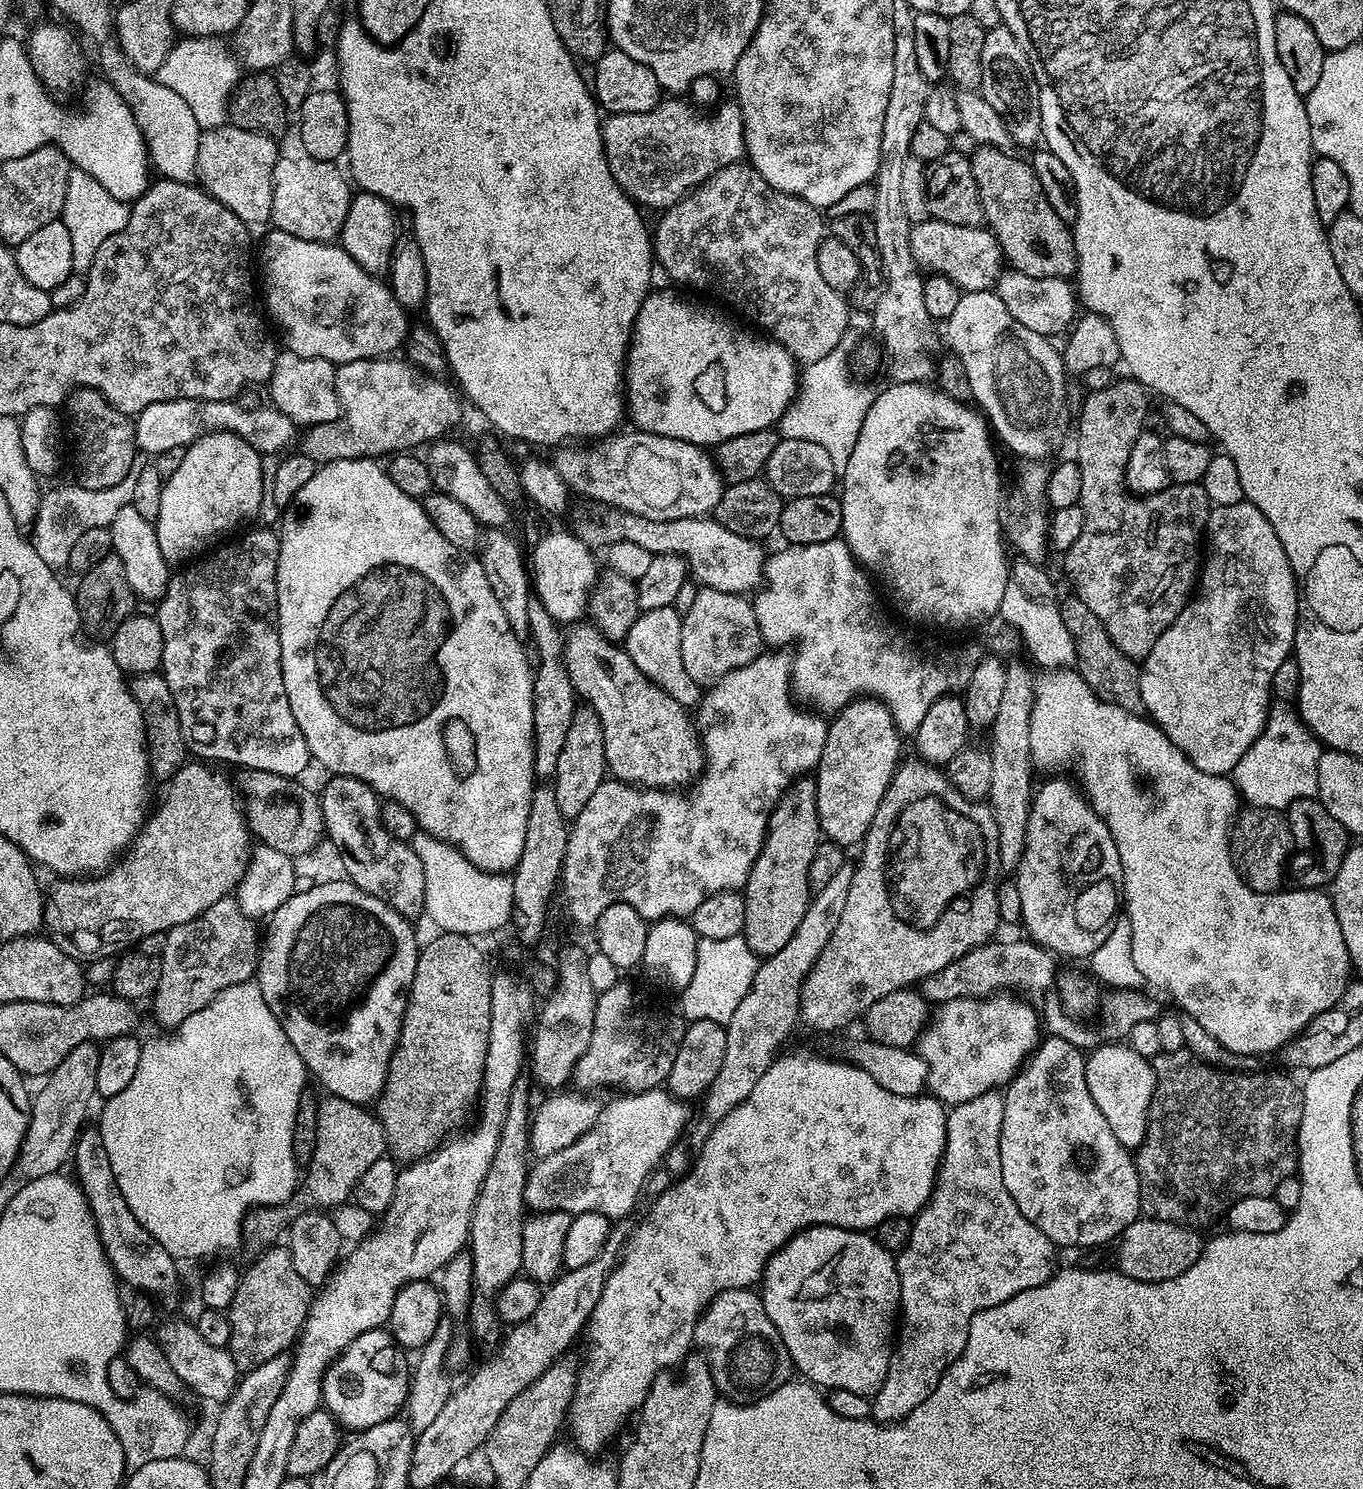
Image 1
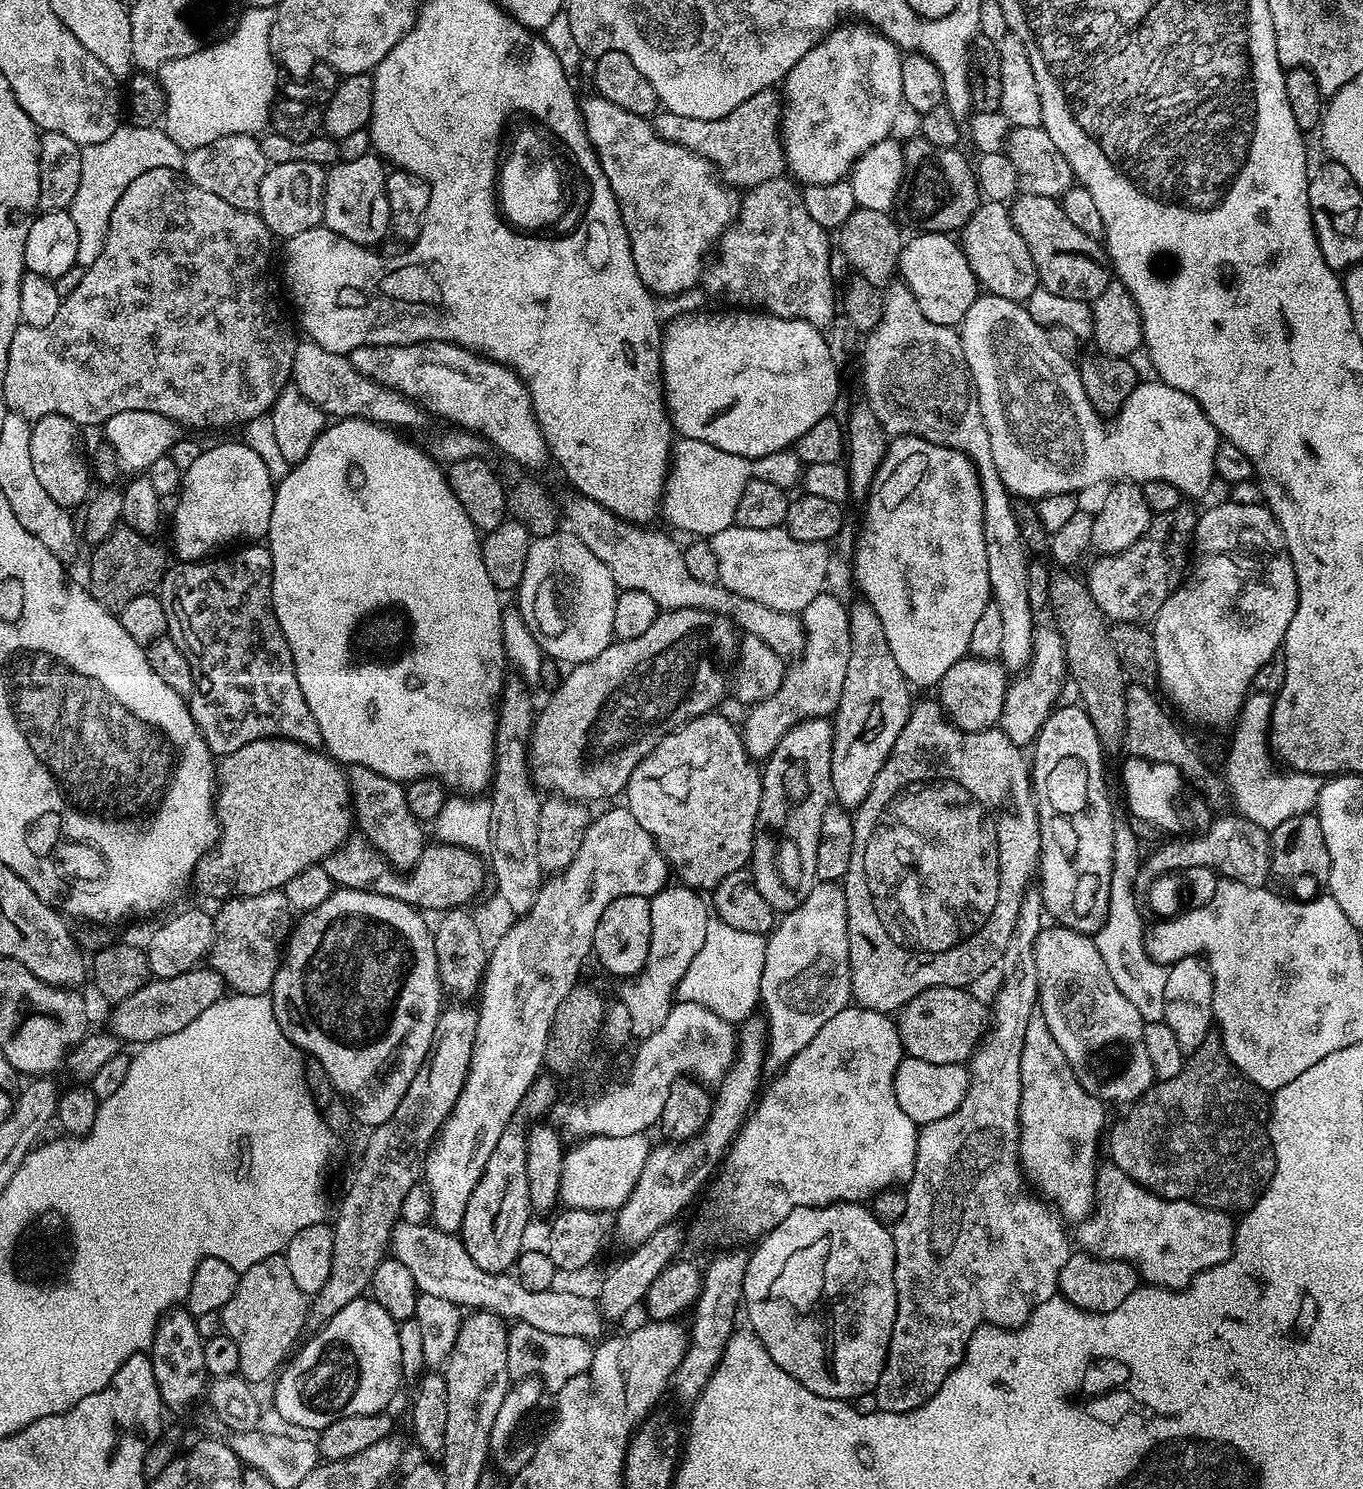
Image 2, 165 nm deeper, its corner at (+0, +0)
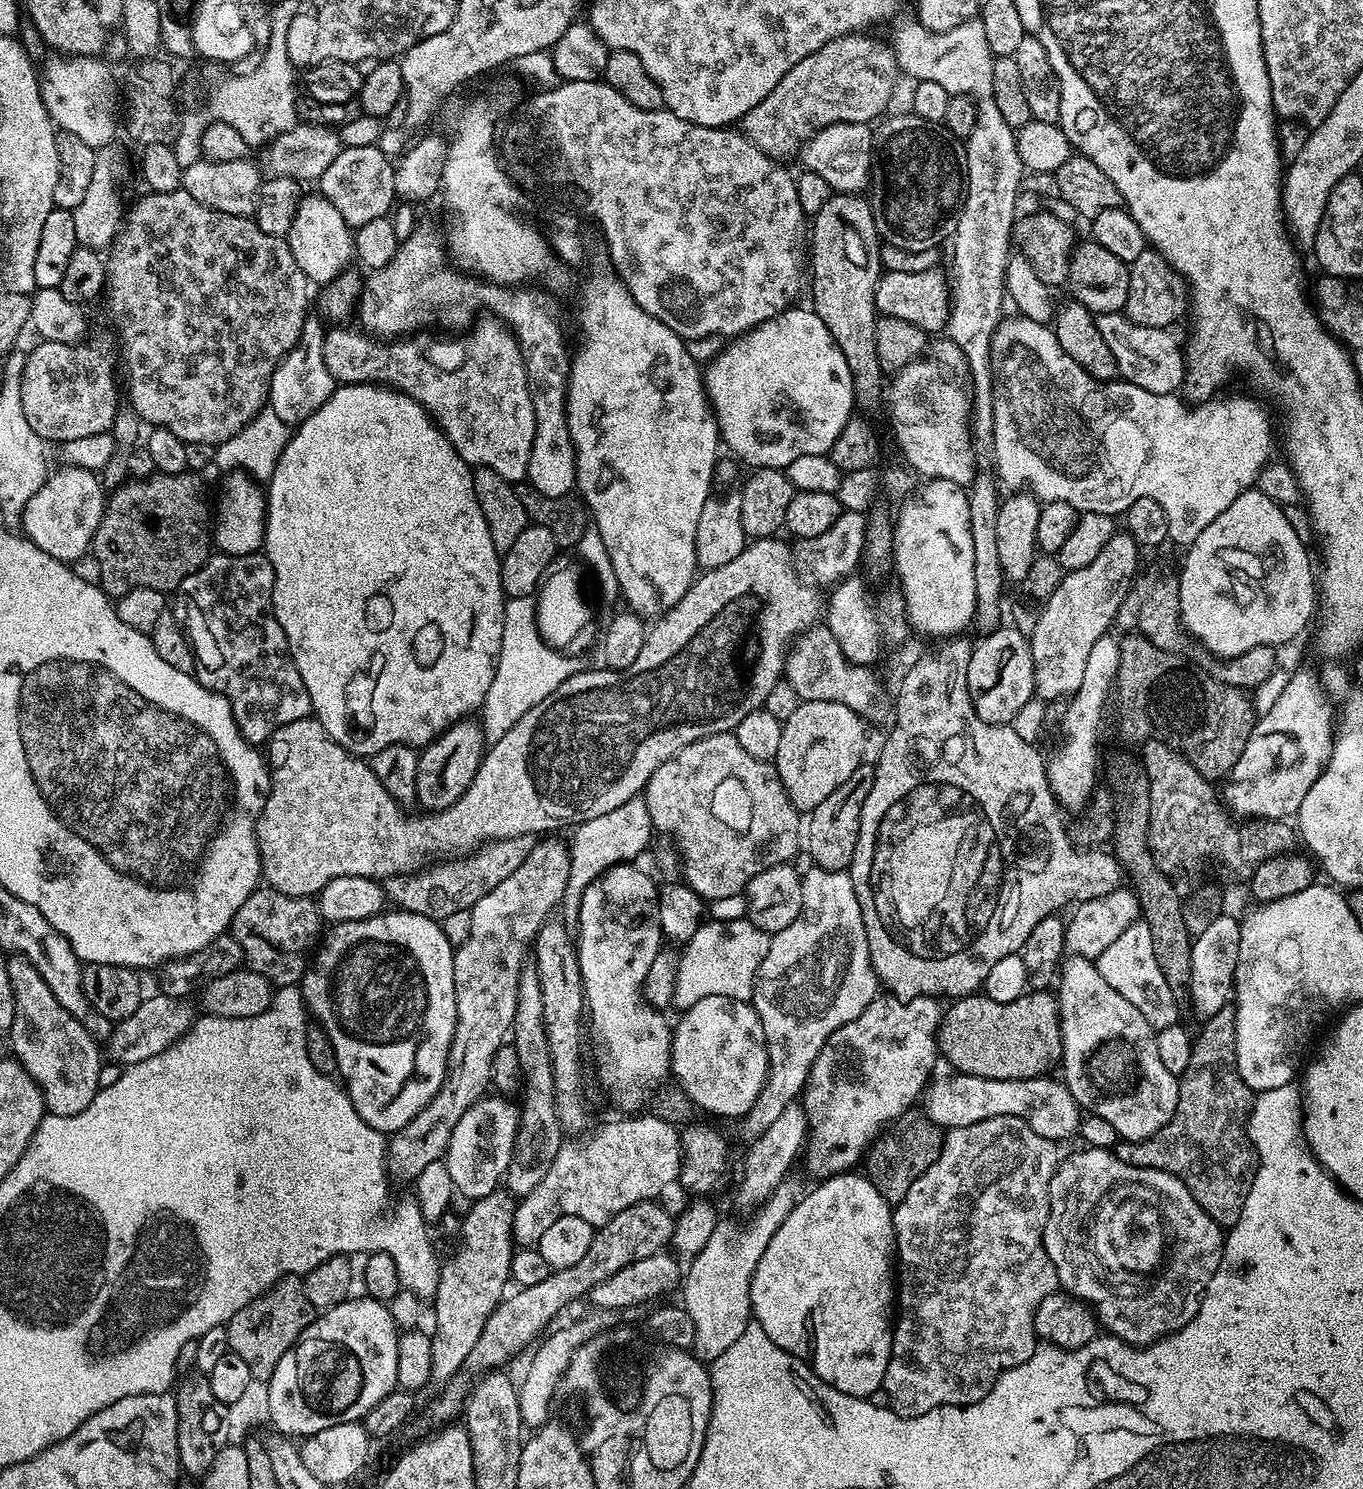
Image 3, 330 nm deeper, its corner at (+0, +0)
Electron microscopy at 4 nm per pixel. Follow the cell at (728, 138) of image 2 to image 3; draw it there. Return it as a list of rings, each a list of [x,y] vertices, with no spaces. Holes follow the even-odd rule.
[[[867,35],[839,36],[826,42],[826,46],[822,46],[814,54],[802,58],[802,62],[791,68],[782,78],[782,82],[778,82],[778,86],[774,86],[774,90],[766,94],[766,98],[762,98],[758,106],[754,106],[754,110],[744,115],[744,135],[768,156],[782,158],[780,156],[788,156],[791,152],[799,153],[802,145],[828,124],[837,123],[839,120],[849,124],[868,124],[875,116],[882,115],[892,100],[893,69],[887,68],[887,64],[890,64],[889,53],[884,53],[880,48],[868,48],[868,40],[864,36]]]

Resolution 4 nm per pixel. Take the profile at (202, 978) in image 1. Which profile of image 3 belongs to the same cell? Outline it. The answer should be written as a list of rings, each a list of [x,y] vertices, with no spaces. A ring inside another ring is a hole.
[[[261,887],[242,902],[232,920],[230,934],[242,946],[244,964],[262,974],[276,986],[296,986],[304,979],[304,971],[322,936],[320,905],[306,896],[291,896],[275,888]]]

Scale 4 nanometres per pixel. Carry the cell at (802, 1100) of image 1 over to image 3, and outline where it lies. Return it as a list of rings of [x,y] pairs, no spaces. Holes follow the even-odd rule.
[[[878,994],[846,1026],[838,1026],[822,1046],[818,1058],[808,1075],[808,1083],[802,1093],[802,1107],[808,1116],[810,1139],[806,1144],[808,1172],[815,1178],[838,1176],[855,1169],[863,1161],[869,1144],[907,1108],[921,1099],[930,1083],[932,1067],[938,1061],[936,1031],[940,1028],[941,1001],[934,996],[915,996],[899,1000],[891,994]]]

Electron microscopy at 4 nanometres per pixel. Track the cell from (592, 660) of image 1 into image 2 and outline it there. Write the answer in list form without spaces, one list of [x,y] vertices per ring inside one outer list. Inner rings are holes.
[[[717,711],[707,712],[705,716],[694,718],[689,724],[682,725],[676,732],[671,732],[669,736],[662,738],[662,742],[658,742],[656,749],[646,758],[642,758],[642,762],[638,762],[634,774],[630,774],[626,789],[627,796],[628,812],[634,814],[634,818],[638,818],[638,826],[642,826],[642,830],[646,830],[646,834],[650,834],[654,838],[657,849],[668,859],[675,875],[676,872],[680,875],[679,883],[681,885],[697,890],[711,890],[716,888],[728,874],[734,874],[751,861],[752,843],[756,838],[756,819],[762,802],[762,772],[757,761],[748,755],[741,729],[737,725],[726,722]]]

